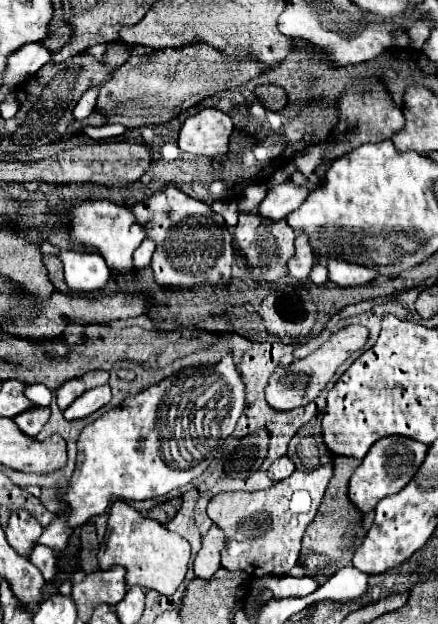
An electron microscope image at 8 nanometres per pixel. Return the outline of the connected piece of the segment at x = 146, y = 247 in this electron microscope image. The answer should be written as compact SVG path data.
M145 238L145 242L141 242L141 246L133 254L133 268L137 268L137 270L147 268L149 262L151 262L153 250L155 250L155 244L149 238Z

